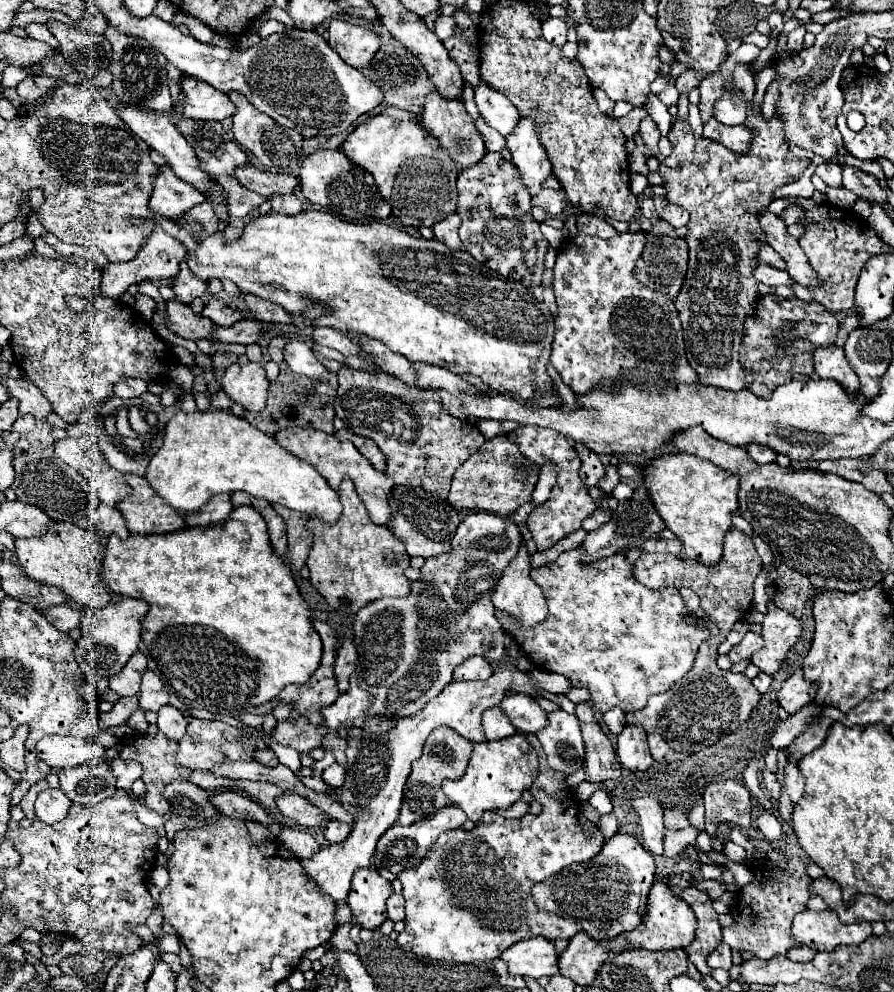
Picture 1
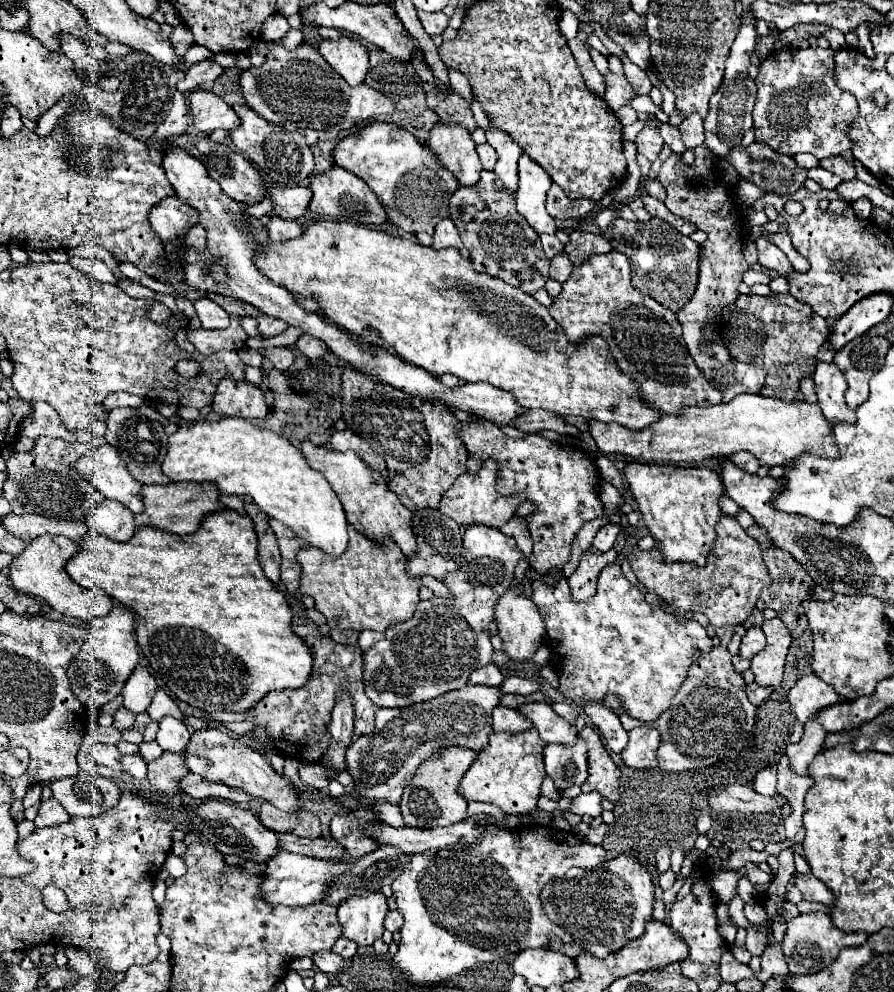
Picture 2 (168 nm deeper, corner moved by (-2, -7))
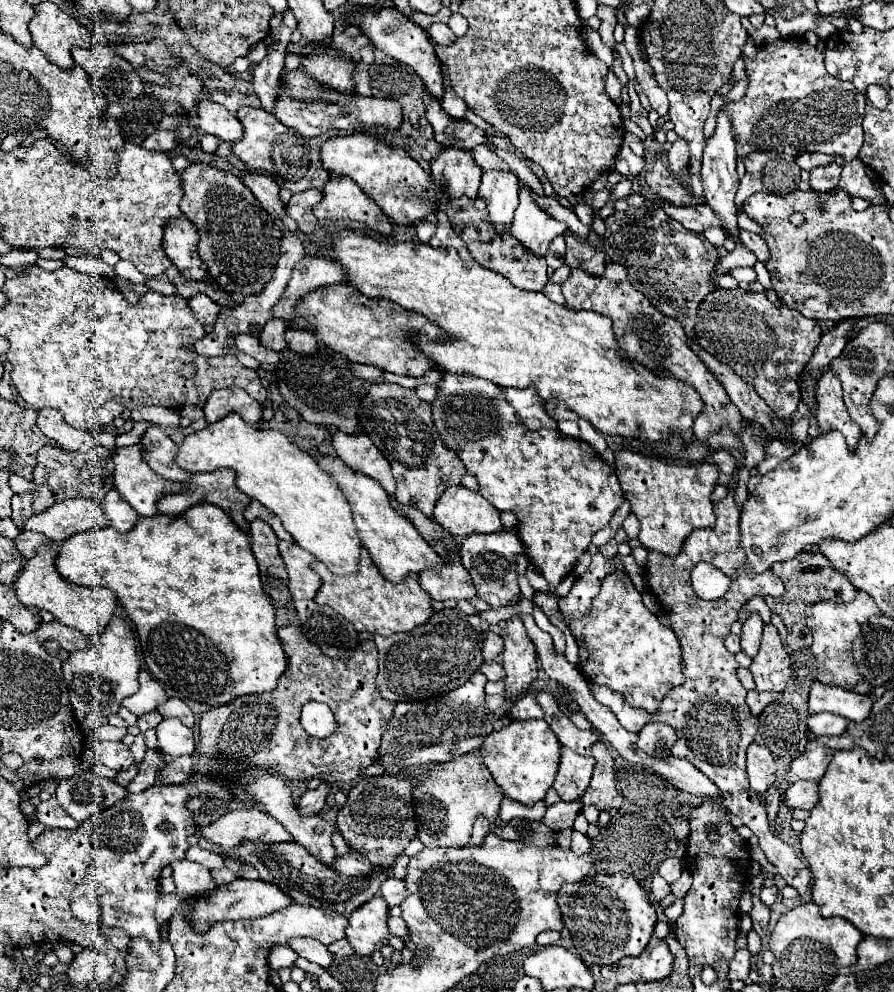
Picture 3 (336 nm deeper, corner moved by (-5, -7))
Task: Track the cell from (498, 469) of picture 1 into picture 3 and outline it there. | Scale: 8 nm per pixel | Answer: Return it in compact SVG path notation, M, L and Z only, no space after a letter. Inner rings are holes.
M463 485L451 487L439 497L433 517L455 539L465 539L473 533L501 531L499 511L495 511L495 507L479 493L473 493Z

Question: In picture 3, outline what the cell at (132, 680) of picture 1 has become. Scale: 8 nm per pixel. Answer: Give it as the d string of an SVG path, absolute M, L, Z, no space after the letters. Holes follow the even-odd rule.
M139 671L139 691L127 699L123 699L123 707L127 707L131 713L145 715L153 709L157 709L157 705L167 701L167 693L161 687L159 681L155 681L147 671Z

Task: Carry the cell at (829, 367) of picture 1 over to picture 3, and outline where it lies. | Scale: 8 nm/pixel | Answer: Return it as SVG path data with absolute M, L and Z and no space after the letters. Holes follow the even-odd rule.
M825 371L819 377L815 397L817 397L817 423L819 423L821 433L833 431L833 429L841 431L843 437L847 439L849 449L855 449L861 439L861 429L849 417L849 413L843 405L839 379L831 371Z

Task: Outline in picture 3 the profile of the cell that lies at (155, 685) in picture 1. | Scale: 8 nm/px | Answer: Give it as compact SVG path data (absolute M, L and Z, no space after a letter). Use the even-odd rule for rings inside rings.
M171 697L169 701L165 701L163 705L157 707L157 711L163 715L163 717L177 717L181 719L187 727L193 727L195 725L195 717L193 717L193 711L177 697Z

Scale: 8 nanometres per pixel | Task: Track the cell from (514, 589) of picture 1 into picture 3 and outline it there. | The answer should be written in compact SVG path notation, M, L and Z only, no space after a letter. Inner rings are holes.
M519 617L507 621L507 629L493 629L491 631L501 635L505 641L505 649L501 653L503 667L507 671L505 677L505 699L515 701L523 691L529 689L531 681L537 679L537 651L531 639L525 633L525 627Z

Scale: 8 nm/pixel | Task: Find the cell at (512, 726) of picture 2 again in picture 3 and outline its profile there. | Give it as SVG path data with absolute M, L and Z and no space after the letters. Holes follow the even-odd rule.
M527 693L521 699L517 699L513 703L513 707L509 709L509 715L513 719L531 719L531 717L533 719L543 719L543 711L541 711L539 703L535 701L535 697L537 697L537 693Z

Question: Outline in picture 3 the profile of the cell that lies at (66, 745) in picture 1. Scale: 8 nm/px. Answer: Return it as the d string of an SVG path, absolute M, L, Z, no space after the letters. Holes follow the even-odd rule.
M103 741L103 743L97 743L95 753L97 753L97 757L101 759L103 765L107 765L115 771L123 771L123 769L129 769L131 765L135 765L133 755L131 755L131 751L125 743Z

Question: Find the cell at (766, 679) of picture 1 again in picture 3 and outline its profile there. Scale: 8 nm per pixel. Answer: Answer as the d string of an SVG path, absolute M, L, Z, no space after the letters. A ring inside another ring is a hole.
M747 691L747 705L751 709L751 715L761 715L761 711L769 705L777 701L777 693L759 693L759 691Z

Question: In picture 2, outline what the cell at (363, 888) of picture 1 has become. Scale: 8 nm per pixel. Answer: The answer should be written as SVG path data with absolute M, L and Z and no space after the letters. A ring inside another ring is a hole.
M370 891L366 897L350 897L338 905L342 935L358 945L372 945L384 933L386 913L388 903L382 891Z

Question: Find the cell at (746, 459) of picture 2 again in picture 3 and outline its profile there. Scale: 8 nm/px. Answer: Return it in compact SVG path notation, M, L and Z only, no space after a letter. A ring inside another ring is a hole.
M715 451L713 455L711 455L711 461L713 461L713 465L717 465L717 469L721 471L721 473L725 473L725 475L733 475L735 473L735 459L731 457L731 453L727 453L727 451Z

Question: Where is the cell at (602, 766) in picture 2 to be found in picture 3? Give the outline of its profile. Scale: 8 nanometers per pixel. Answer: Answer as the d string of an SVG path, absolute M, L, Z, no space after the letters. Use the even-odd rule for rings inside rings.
M603 741L595 743L593 749L595 757L595 769L591 777L591 785L587 787L585 795L581 797L583 805L593 805L599 811L607 809L619 809L621 805L621 793L615 787L615 769L613 769L613 757Z

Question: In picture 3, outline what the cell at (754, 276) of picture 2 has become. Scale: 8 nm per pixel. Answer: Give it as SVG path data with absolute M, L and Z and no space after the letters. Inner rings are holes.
M737 267L737 269L731 269L729 275L731 275L733 279L737 279L739 283L741 283L741 281L743 281L743 283L751 283L751 281L757 279L755 269L751 269L751 267Z

